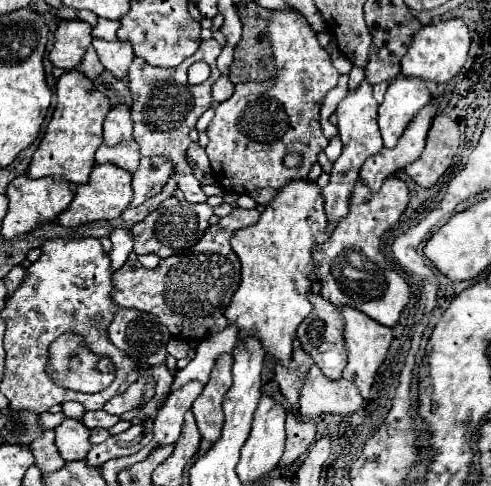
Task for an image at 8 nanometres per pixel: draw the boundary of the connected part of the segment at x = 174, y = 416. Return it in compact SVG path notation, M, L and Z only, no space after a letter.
M190 382L184 388L170 392L168 400L158 410L158 416L154 420L154 436L152 436L154 448L166 446L166 444L176 444L182 422L184 422L184 414L186 414L186 410L192 408L192 404L198 398L198 394L202 392L202 388L204 386L200 382Z

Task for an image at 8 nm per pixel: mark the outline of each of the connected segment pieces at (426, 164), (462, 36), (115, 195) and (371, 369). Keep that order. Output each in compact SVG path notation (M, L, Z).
M438 114L432 120L422 156L406 168L406 174L420 188L432 188L438 182L438 178L452 166L458 146L460 146L458 124L452 118Z
M446 20L440 24L430 24L424 26L418 34L414 44L408 48L406 56L402 58L402 74L412 78L422 78L422 80L430 80L434 84L444 84L450 82L460 68L464 66L466 58L468 58L468 50L470 50L470 32L466 28L466 24L462 20Z
M110 164L94 166L88 184L76 186L74 200L68 206L68 212L64 212L64 216L58 216L58 222L64 228L76 228L76 226L82 226L82 224L96 222L96 220L114 220L114 218L120 218L122 212L132 202L130 180L132 180L132 174L124 172L122 168L112 168Z
M344 308L344 310L340 310L340 314L346 320L346 350L348 350L348 366L344 368L342 376L346 380L352 380L358 386L362 398L368 400L370 388L372 388L374 378L378 374L378 368L384 364L394 336L392 336L390 328L386 328L382 324L376 324L372 318L364 316L362 312L356 312L352 308Z

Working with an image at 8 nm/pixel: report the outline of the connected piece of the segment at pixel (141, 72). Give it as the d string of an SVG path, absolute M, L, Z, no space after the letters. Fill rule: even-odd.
M210 38L210 40L202 40L198 52L176 68L162 70L162 68L150 66L150 64L144 64L144 60L134 60L130 74L128 74L130 90L134 96L134 104L130 110L132 120L134 120L134 140L140 144L142 156L168 156L174 162L178 188L184 192L186 202L190 202L190 204L208 202L208 196L204 194L200 182L194 178L192 168L188 166L188 162L184 158L184 152L192 144L190 130L214 102L212 84L220 78L220 70L216 68L216 58L220 52L222 52L220 44L214 38ZM198 60L206 60L208 66L212 68L212 74L204 84L190 86L186 80L186 72L188 72L188 66Z

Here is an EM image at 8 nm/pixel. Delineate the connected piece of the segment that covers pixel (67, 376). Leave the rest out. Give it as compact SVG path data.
M66 332L64 336L60 336L60 340L52 342L48 372L56 380L56 384L70 388L70 390L78 390L78 392L88 392L88 394L106 390L116 378L111 360L93 354L88 348L84 336L76 334L76 332Z

